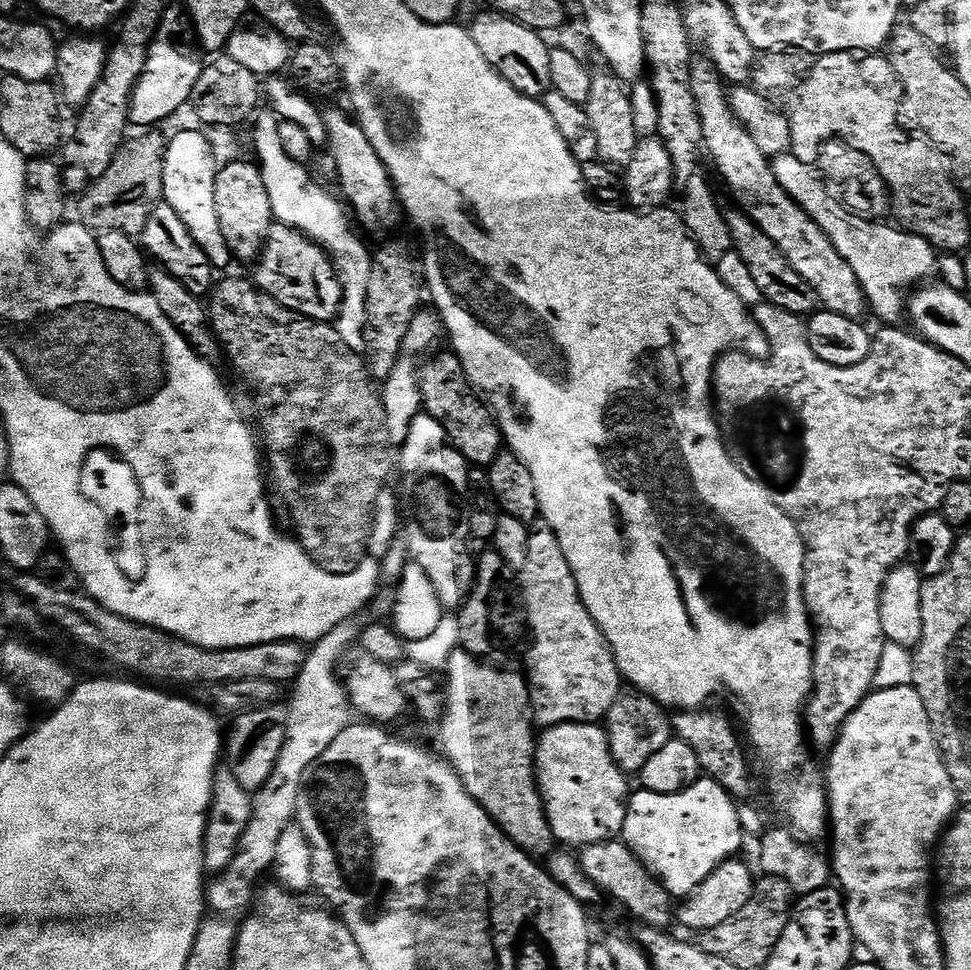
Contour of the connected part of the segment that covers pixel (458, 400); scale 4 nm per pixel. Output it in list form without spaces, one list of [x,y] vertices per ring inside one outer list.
[[[451,350],[439,352],[425,359],[420,370],[423,411],[442,422],[447,443],[459,450],[468,459],[469,465],[476,467],[477,464],[480,470],[487,469],[489,464],[499,458],[502,451],[500,425],[497,424],[492,409],[486,406],[485,401],[472,387],[468,375],[464,373],[460,357]]]

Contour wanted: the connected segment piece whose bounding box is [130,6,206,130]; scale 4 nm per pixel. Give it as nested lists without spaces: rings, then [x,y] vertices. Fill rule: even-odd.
[[[174,6],[166,10],[146,60],[146,70],[142,72],[132,95],[131,123],[135,127],[137,124],[137,129],[152,130],[160,126],[163,120],[170,119],[183,104],[185,107],[191,101],[194,86],[198,86],[198,78],[202,78],[205,63],[187,8]]]

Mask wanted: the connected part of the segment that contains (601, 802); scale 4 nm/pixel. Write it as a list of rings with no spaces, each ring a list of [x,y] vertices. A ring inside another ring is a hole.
[[[599,723],[559,724],[543,729],[534,744],[534,771],[544,812],[548,815],[548,825],[553,837],[564,843],[561,845],[579,850],[588,844],[617,839],[623,833],[630,799],[629,777],[614,762],[608,734]]]

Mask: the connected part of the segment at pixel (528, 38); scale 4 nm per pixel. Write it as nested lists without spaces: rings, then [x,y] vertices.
[[[485,10],[476,16],[476,21],[470,24],[470,31],[474,38],[474,46],[482,50],[482,58],[511,82],[523,96],[543,98],[552,91],[550,82],[550,54],[552,48],[543,40],[539,31],[524,25],[513,16],[495,10]]]

